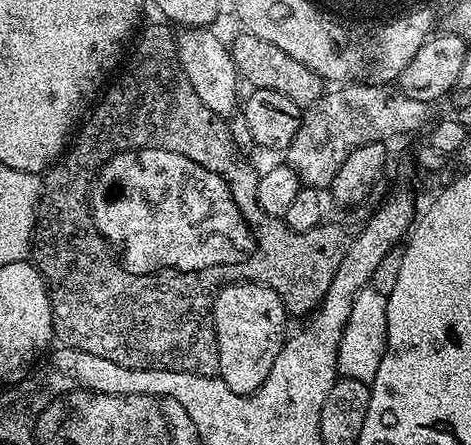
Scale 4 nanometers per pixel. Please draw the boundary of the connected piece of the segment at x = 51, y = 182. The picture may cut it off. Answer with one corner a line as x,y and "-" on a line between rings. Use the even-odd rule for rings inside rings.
160,23
140,29
132,45
133,57
125,73
118,78
117,84
110,86
105,97
102,95
96,101
97,109
95,104
88,113
89,121
87,116
71,147
44,173
37,201
37,219
33,222
31,260
45,277
49,289
49,301
53,307
53,334
58,345
95,354
95,358
107,358
107,362
115,362
124,368
217,376
217,335
213,329
211,309
213,297
218,291
227,284
246,280
275,290
290,317
301,316
304,312
312,313
327,294
327,286
331,286
331,278
335,278
339,262
343,262
343,257
347,255
347,246
351,246
354,233
332,222
320,224
315,230
296,232
287,227
282,217
272,216
261,209
257,201
258,169
253,169
237,153
237,144
225,125
228,123
203,106
203,98
195,94
195,86
191,86
191,82
187,82
187,74
183,74
183,66
177,57
177,36
172,32
174,29
168,23

